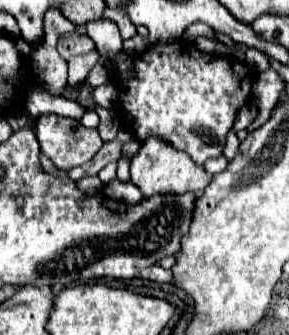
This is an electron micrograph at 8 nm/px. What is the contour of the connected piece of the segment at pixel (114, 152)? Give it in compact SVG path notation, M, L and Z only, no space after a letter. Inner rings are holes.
M119 129L117 139L105 143L105 145L99 149L99 153L95 155L95 159L91 159L91 163L85 163L85 165L79 165L79 167L73 167L73 169L67 169L69 179L71 179L71 181L79 181L79 179L83 179L83 177L97 175L97 173L99 173L109 161L117 161L125 139L135 139L135 137L133 137L131 131L127 131L127 129Z

